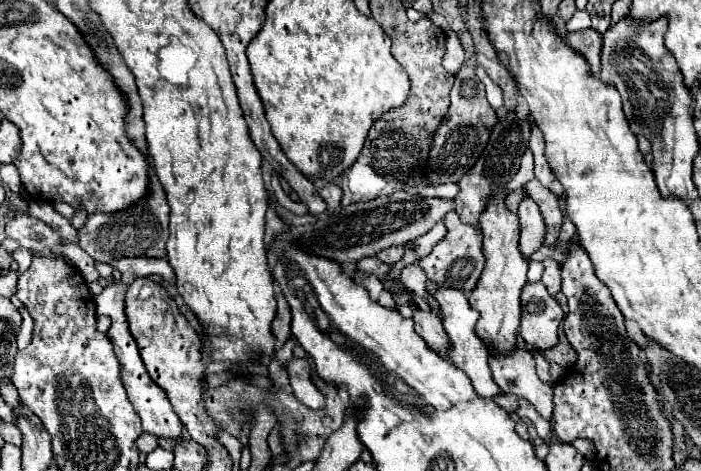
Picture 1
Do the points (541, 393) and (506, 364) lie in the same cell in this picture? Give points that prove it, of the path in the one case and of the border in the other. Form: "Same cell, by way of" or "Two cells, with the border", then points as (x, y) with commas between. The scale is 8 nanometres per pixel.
Same cell, by way of (525, 378)

